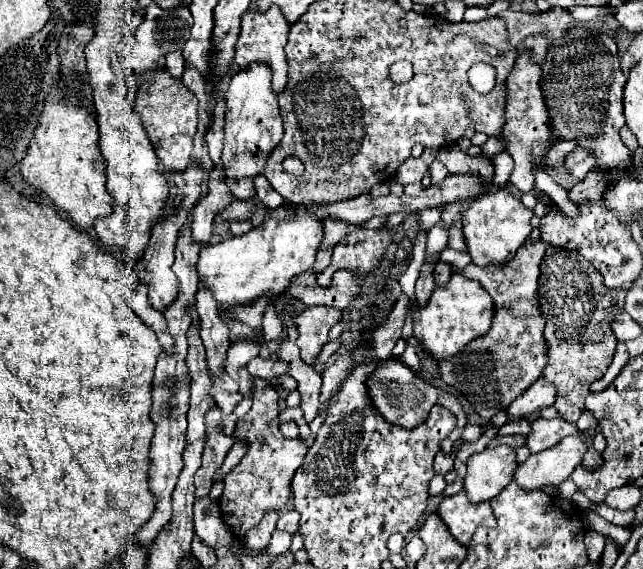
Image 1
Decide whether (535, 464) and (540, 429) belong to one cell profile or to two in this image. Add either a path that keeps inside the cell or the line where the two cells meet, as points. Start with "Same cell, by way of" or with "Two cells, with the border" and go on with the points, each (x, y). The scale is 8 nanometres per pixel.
Two cells, with the border (531, 454), (538, 454), (543, 450), (548, 450), (554, 445), (560, 444), (561, 440), (580, 434), (580, 431)

